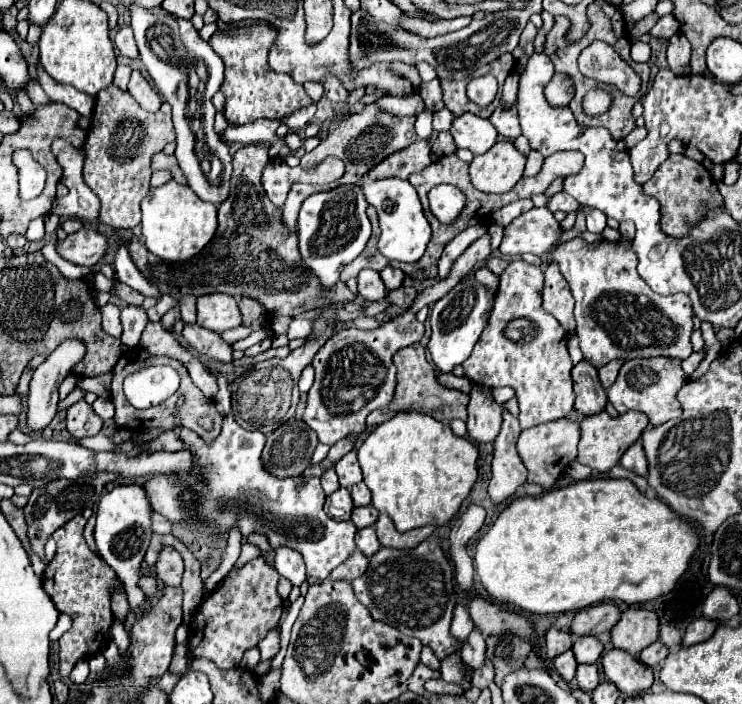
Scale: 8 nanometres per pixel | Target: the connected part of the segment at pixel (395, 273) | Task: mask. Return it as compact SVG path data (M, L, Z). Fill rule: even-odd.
M386 267L386 269L380 271L380 275L382 275L382 281L384 281L386 289L390 289L390 291L402 287L402 283L404 283L404 271L402 271L402 269Z

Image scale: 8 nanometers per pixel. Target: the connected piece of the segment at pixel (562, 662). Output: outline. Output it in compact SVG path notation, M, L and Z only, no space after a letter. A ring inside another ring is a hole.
M566 651L566 653L558 655L552 663L554 663L554 669L558 671L558 675L560 675L566 683L570 683L570 681L574 679L574 673L576 673L578 663L576 663L576 659L574 659L574 653L572 653L572 651Z

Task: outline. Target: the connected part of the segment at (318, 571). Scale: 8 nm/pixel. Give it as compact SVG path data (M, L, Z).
M228 413L220 435L212 443L204 443L198 433L192 433L192 429L186 427L180 429L180 437L208 469L208 479L204 471L204 477L192 477L192 481L198 481L196 493L200 517L210 523L214 531L230 531L238 525L242 535L250 535L254 531L264 533L274 549L280 545L298 549L306 563L306 575L318 579L326 579L332 569L342 565L356 551L354 523L334 521L322 509L326 495L322 491L320 477L312 477L306 485L298 487L300 477L276 479L264 471L260 461L264 433L240 427L232 413Z

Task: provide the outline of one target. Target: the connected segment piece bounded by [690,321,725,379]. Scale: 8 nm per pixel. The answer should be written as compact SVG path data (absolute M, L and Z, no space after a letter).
M703 321L701 323L700 330L705 342L704 348L706 349L706 357L696 369L696 371L690 375L690 379L698 379L700 375L704 375L704 373L708 371L711 362L718 358L720 353L723 351L722 349L725 348L725 345L716 339L715 332L711 323Z

